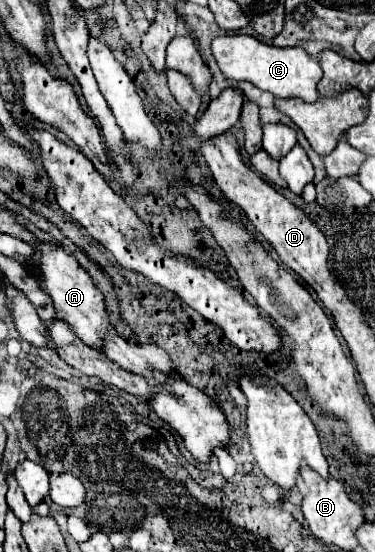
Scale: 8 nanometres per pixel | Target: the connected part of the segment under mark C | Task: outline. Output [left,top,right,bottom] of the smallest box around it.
[212,35,322,101]

